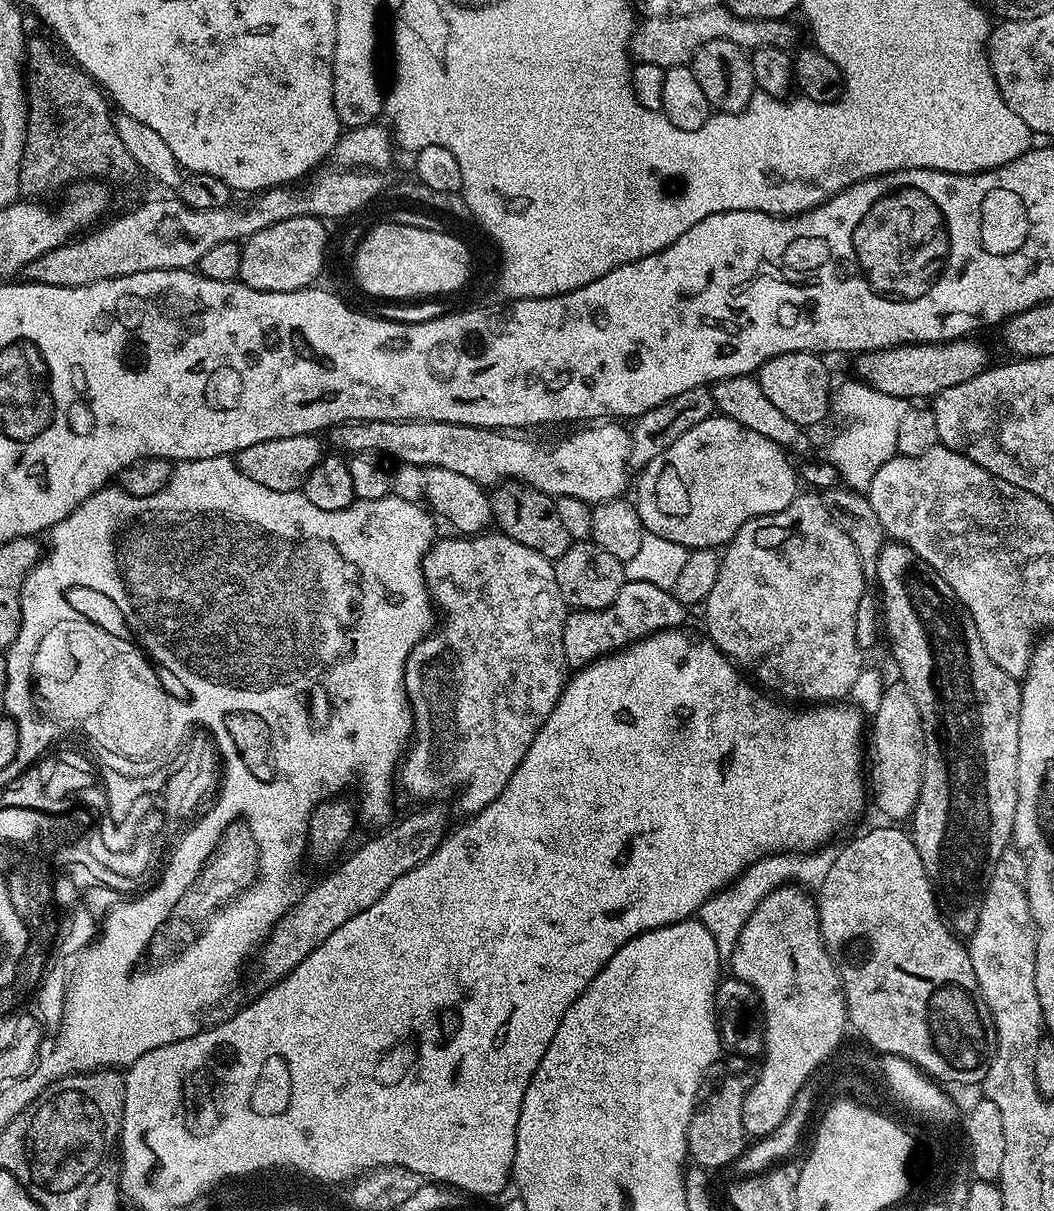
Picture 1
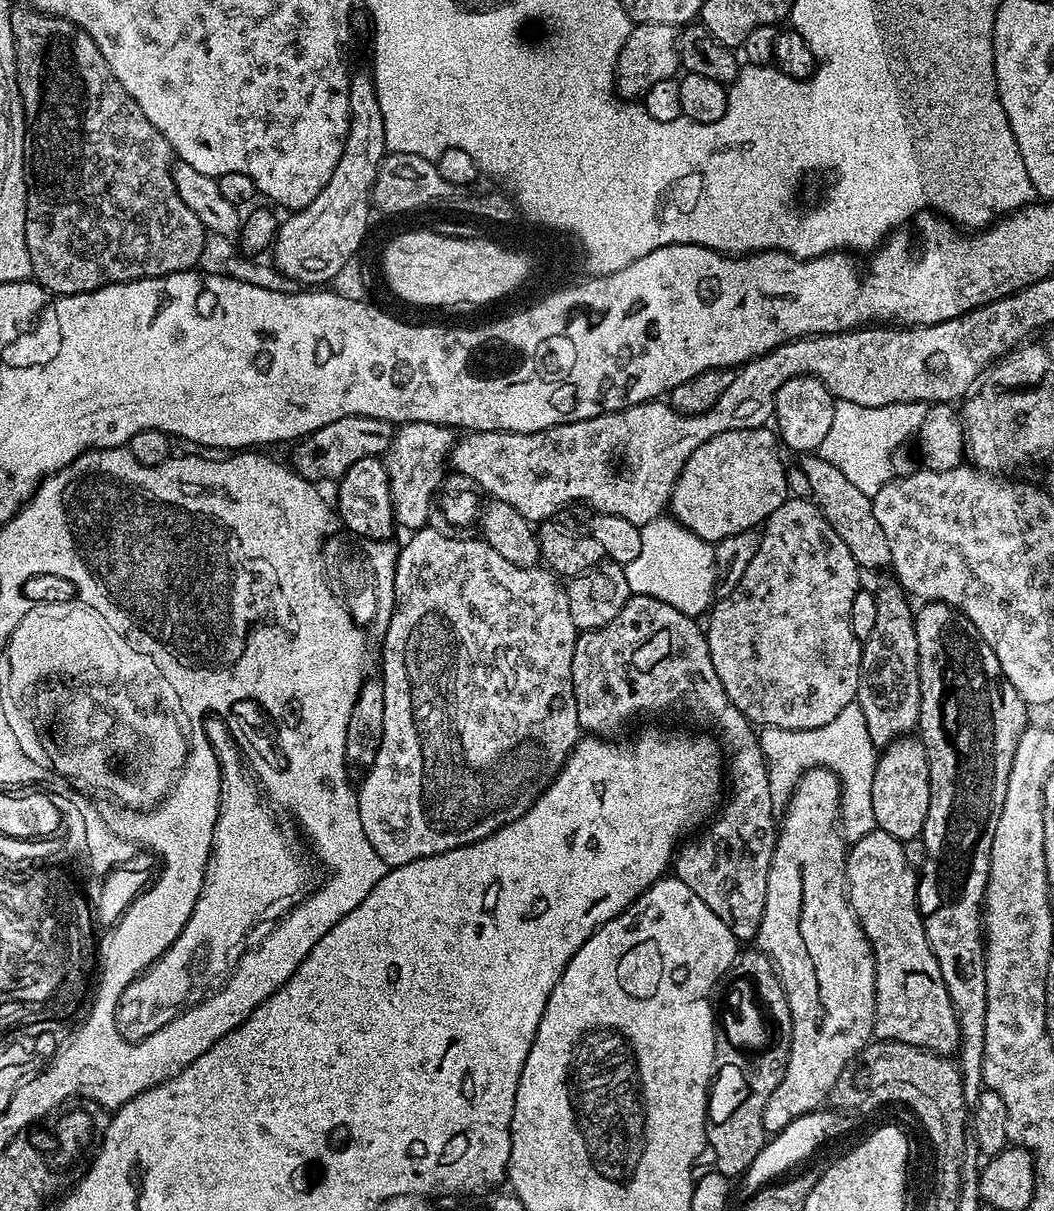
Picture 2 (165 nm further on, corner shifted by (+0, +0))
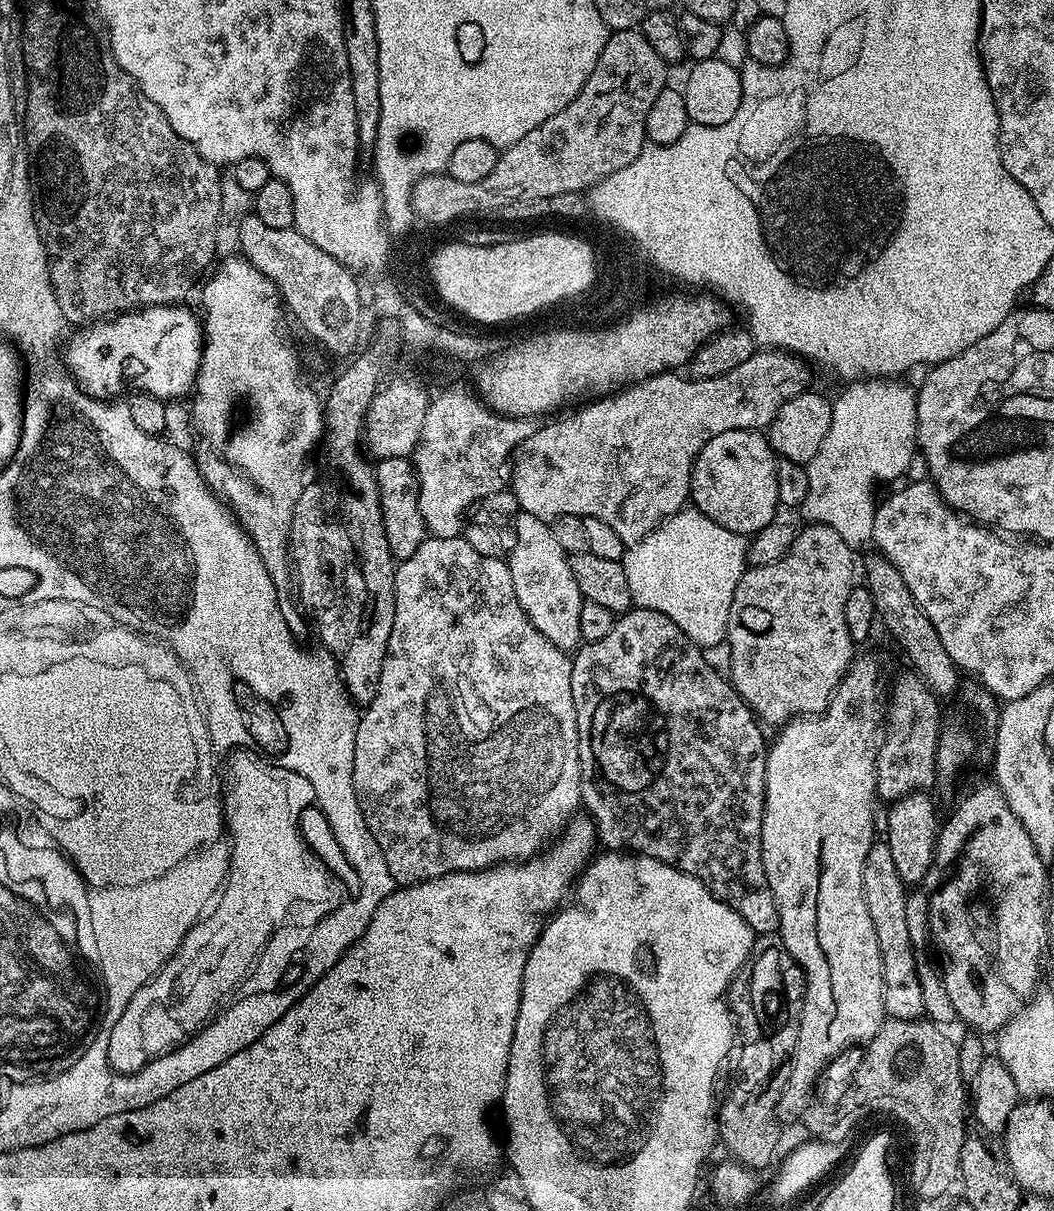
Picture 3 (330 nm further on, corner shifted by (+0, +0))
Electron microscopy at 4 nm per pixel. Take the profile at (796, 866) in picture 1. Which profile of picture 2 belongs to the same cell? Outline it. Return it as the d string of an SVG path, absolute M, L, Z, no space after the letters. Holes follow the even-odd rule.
M855 702L826 722L826 726L818 726L814 730L761 727L758 735L762 754L770 758L768 781L776 809L788 807L796 784L805 772L828 769L840 780L840 826L845 841L855 842L877 831L874 818L874 770L878 749L870 738L870 730L866 730L866 717Z

